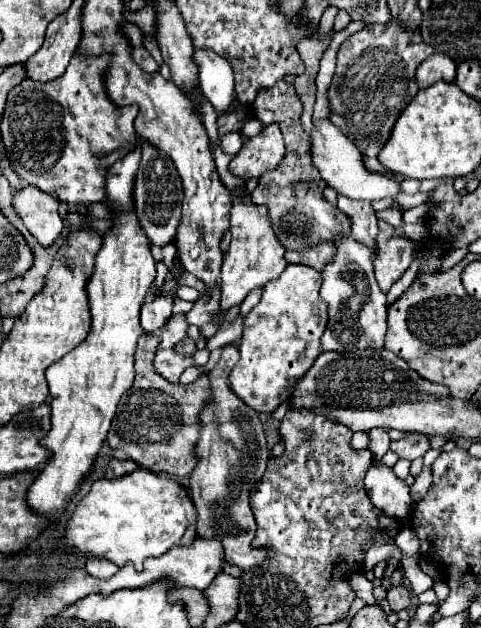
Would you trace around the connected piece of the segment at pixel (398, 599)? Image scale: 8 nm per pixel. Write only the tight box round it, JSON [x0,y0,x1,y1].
[386,584,410,612]

